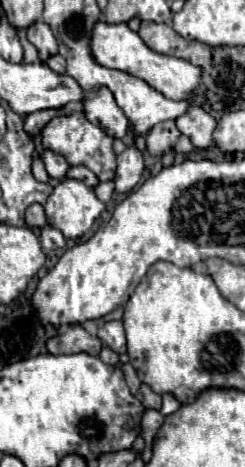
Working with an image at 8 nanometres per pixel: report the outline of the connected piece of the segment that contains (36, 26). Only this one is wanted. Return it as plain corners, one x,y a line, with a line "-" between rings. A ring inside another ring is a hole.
42,20
34,22
30,28
28,28
28,40
36,46
38,50
38,56
42,62
46,62
50,56
58,54
58,44
56,44
56,38
50,30
50,26

